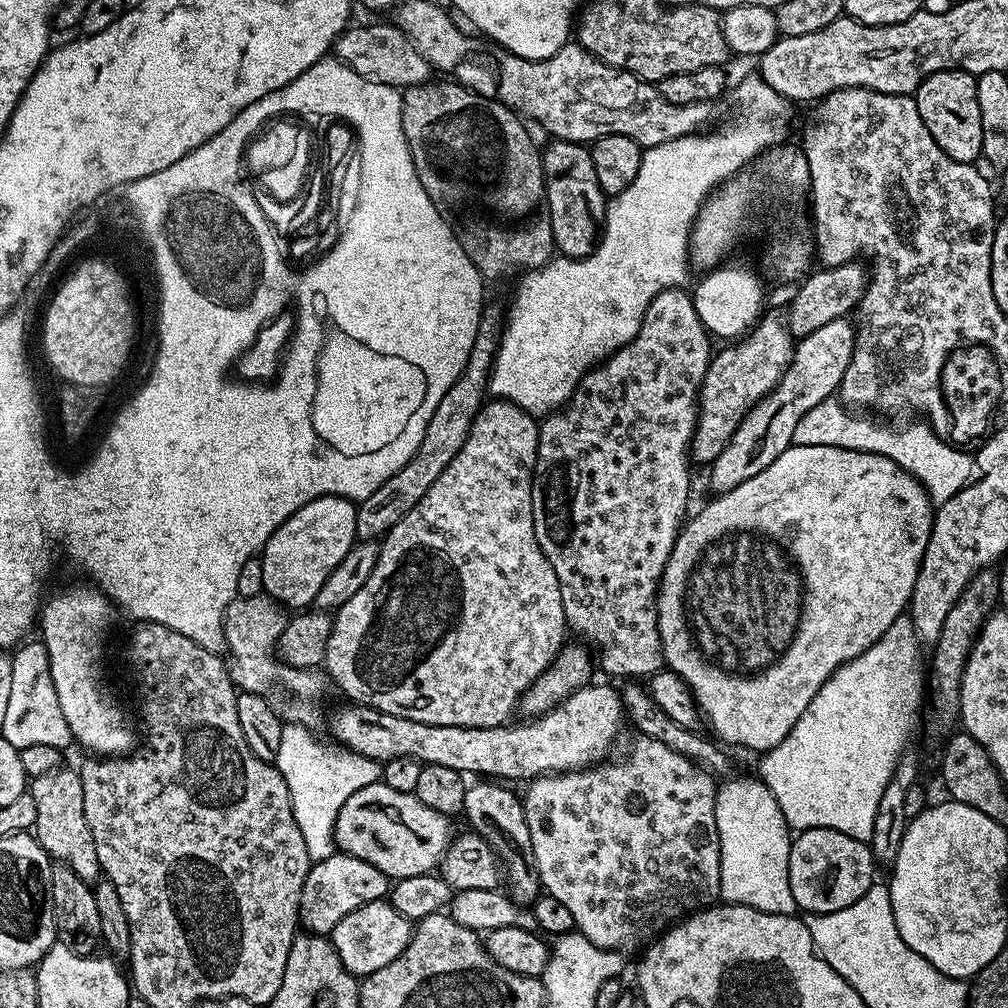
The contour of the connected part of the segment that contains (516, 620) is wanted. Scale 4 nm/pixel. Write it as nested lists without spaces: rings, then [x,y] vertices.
[[[489,399],[474,418],[462,450],[454,454],[454,462],[450,462],[450,466],[438,474],[438,482],[434,482],[434,486],[422,494],[419,502],[390,531],[384,533],[379,541],[380,553],[374,574],[366,578],[366,586],[362,586],[362,590],[358,590],[358,594],[354,594],[346,606],[335,609],[330,642],[324,655],[323,667],[331,683],[333,680],[348,695],[345,697],[349,701],[362,704],[365,708],[377,708],[379,712],[394,714],[398,718],[410,718],[414,722],[434,726],[498,728],[513,719],[512,711],[517,711],[524,691],[551,666],[565,643],[566,625],[558,574],[554,574],[534,534],[532,472],[536,468],[539,433],[540,426],[533,413],[522,410],[509,400]]]

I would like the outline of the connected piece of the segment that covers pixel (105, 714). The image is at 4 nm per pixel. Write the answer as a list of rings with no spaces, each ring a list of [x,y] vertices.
[[[88,582],[85,588],[64,588],[49,600],[47,597],[38,613],[38,628],[44,631],[42,642],[50,658],[54,690],[58,690],[59,705],[66,714],[72,739],[88,754],[100,758],[131,753],[138,744],[138,736],[136,740],[136,732],[123,706],[104,681],[104,643],[116,616],[118,609],[112,599],[92,582]]]

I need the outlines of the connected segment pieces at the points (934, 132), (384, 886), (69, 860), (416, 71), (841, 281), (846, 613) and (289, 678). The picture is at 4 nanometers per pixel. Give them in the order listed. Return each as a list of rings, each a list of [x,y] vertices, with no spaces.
[[[942,70],[930,74],[916,87],[914,99],[926,130],[947,156],[963,164],[979,161],[982,156],[982,110],[978,110],[976,77],[970,72]]]
[[[335,851],[330,858],[315,861],[306,874],[306,882],[300,899],[300,924],[309,933],[328,936],[358,906],[366,906],[375,900],[385,899],[390,892],[390,878],[378,870],[378,866],[370,866],[370,862],[362,862],[362,858],[354,858],[342,851]]]
[[[61,766],[50,774],[33,776],[30,780],[30,795],[38,809],[34,835],[53,861],[70,866],[78,878],[95,882],[102,873],[98,862],[98,850],[94,850],[94,834],[86,822],[86,810],[82,806],[82,778],[75,767]]]
[[[395,23],[368,24],[365,28],[349,26],[336,37],[335,59],[341,60],[354,74],[362,74],[370,82],[385,84],[397,90],[412,88],[416,84],[429,83],[434,69],[426,58],[410,42],[410,38]]]
[[[854,259],[842,266],[821,267],[820,272],[814,274],[812,272],[800,282],[798,296],[790,302],[786,309],[788,328],[793,337],[799,338],[814,334],[814,330],[826,326],[826,322],[843,320],[859,309],[860,299],[864,297],[864,292],[868,289],[870,275],[869,269],[865,265],[863,268],[860,264],[863,263],[859,259]]]
[[[793,444],[778,454],[778,458],[774,458],[774,462],[770,462],[762,474],[754,474],[754,478],[734,486],[734,490],[713,495],[713,500],[692,521],[689,519],[681,527],[670,550],[670,558],[663,561],[658,576],[656,625],[660,631],[660,645],[667,671],[676,672],[688,683],[697,709],[703,715],[704,712],[708,715],[713,730],[717,732],[715,735],[725,745],[737,744],[740,748],[749,748],[755,754],[769,752],[778,746],[778,742],[782,742],[782,738],[794,730],[794,722],[802,718],[802,710],[810,706],[814,694],[822,690],[834,670],[858,658],[858,654],[870,650],[870,646],[874,646],[874,642],[878,642],[878,638],[882,638],[882,634],[886,634],[886,630],[890,630],[890,626],[894,626],[894,622],[905,615],[912,602],[914,582],[918,578],[922,554],[926,553],[932,530],[934,502],[932,504],[928,492],[925,485],[885,456],[838,446]]]
[[[267,594],[242,596],[232,601],[224,615],[224,643],[227,651],[232,651],[232,683],[240,692],[258,694],[280,715],[281,721],[316,730],[322,724],[320,699],[324,696],[326,676],[314,668],[290,666],[278,655],[276,643],[289,619],[285,605]]]

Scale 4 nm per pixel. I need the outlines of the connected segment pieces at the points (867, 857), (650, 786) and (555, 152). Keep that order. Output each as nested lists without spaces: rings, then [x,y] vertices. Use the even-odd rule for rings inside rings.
[[[805,828],[793,839],[790,850],[790,894],[794,894],[797,909],[805,908],[805,913],[837,912],[858,902],[872,888],[876,871],[878,865],[872,859],[871,847],[863,839],[829,828]]]
[[[641,734],[636,738],[625,760],[612,758],[587,768],[577,768],[575,772],[554,772],[546,776],[538,776],[527,785],[528,793],[523,793],[522,796],[526,826],[530,826],[530,842],[534,850],[536,869],[540,875],[541,889],[547,895],[558,898],[558,902],[563,902],[568,907],[576,923],[575,931],[590,938],[594,946],[602,946],[606,950],[625,954],[636,951],[639,953],[685,916],[691,916],[693,912],[701,912],[703,908],[713,907],[720,900],[720,839],[716,821],[717,777],[704,768],[698,767],[690,758],[670,750],[670,746],[656,742],[654,738]]]
[[[553,139],[552,145],[542,152],[544,162],[544,199],[548,209],[548,217],[552,223],[552,242],[555,251],[561,256],[579,258],[588,256],[600,243],[600,233],[606,211],[606,197],[598,186],[598,174],[594,174],[594,162],[591,151],[583,144],[575,144],[569,140]]]

